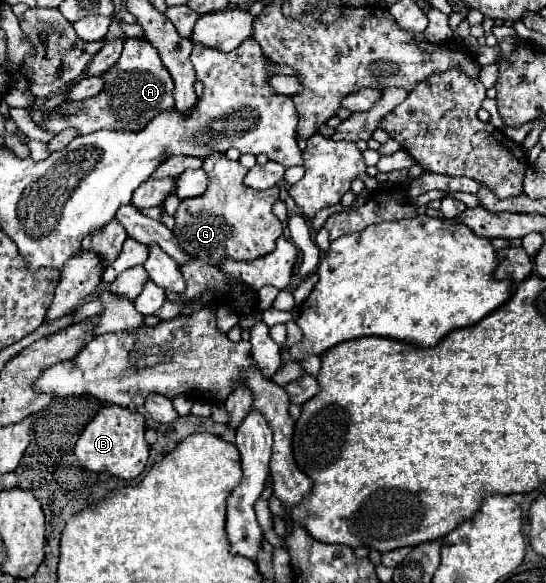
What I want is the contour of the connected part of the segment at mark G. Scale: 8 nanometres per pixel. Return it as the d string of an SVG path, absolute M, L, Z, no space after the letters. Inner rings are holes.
M211 153L203 159L203 169L209 175L209 187L203 195L195 199L185 199L175 213L175 235L191 255L197 255L195 263L181 265L181 273L187 283L187 291L183 295L167 295L169 301L187 301L201 297L205 291L215 287L227 287L229 297L225 301L237 313L251 313L255 307L255 291L243 287L235 279L225 279L219 275L219 267L215 261L221 257L231 259L257 259L275 249L277 237L283 233L283 225L273 215L273 205L279 201L279 189L271 187L267 191L255 191L243 185L243 177L247 173L239 161L227 159L225 153Z

